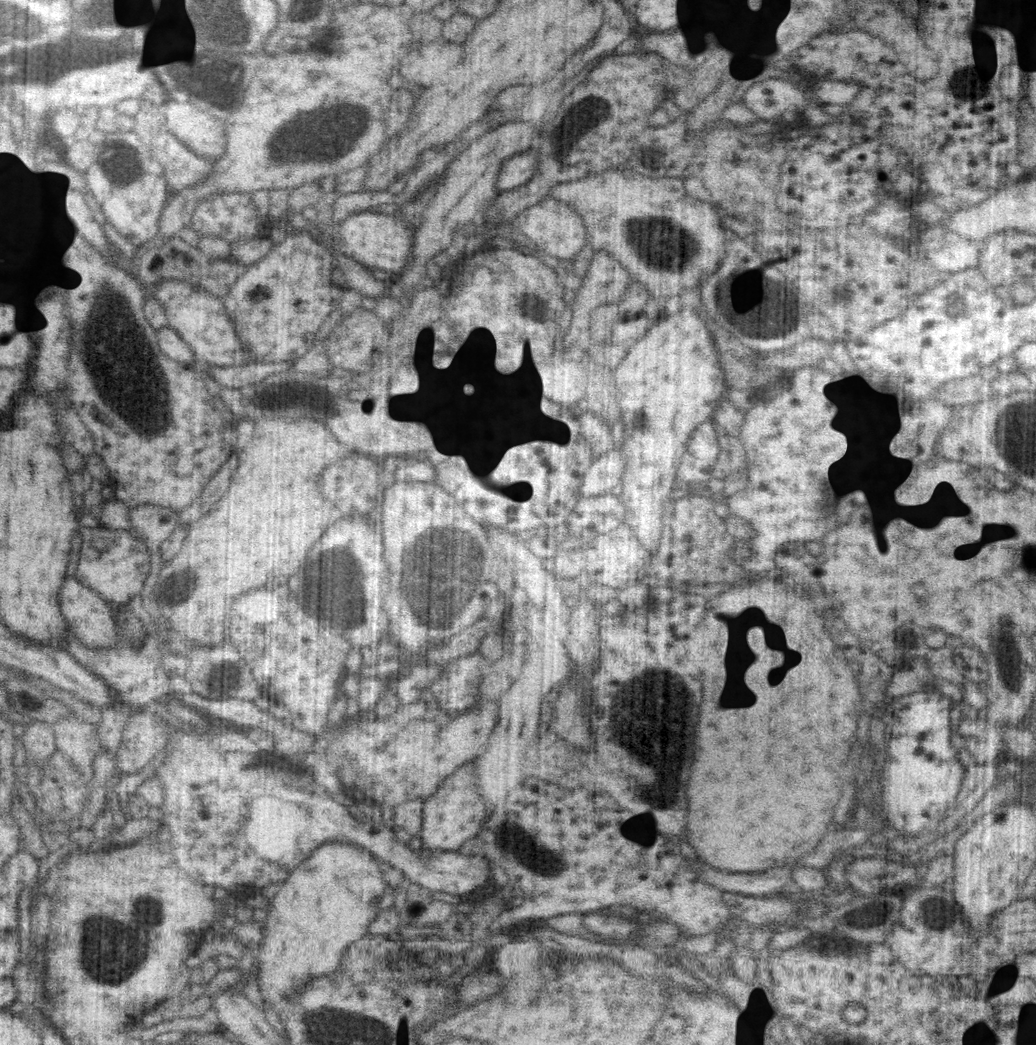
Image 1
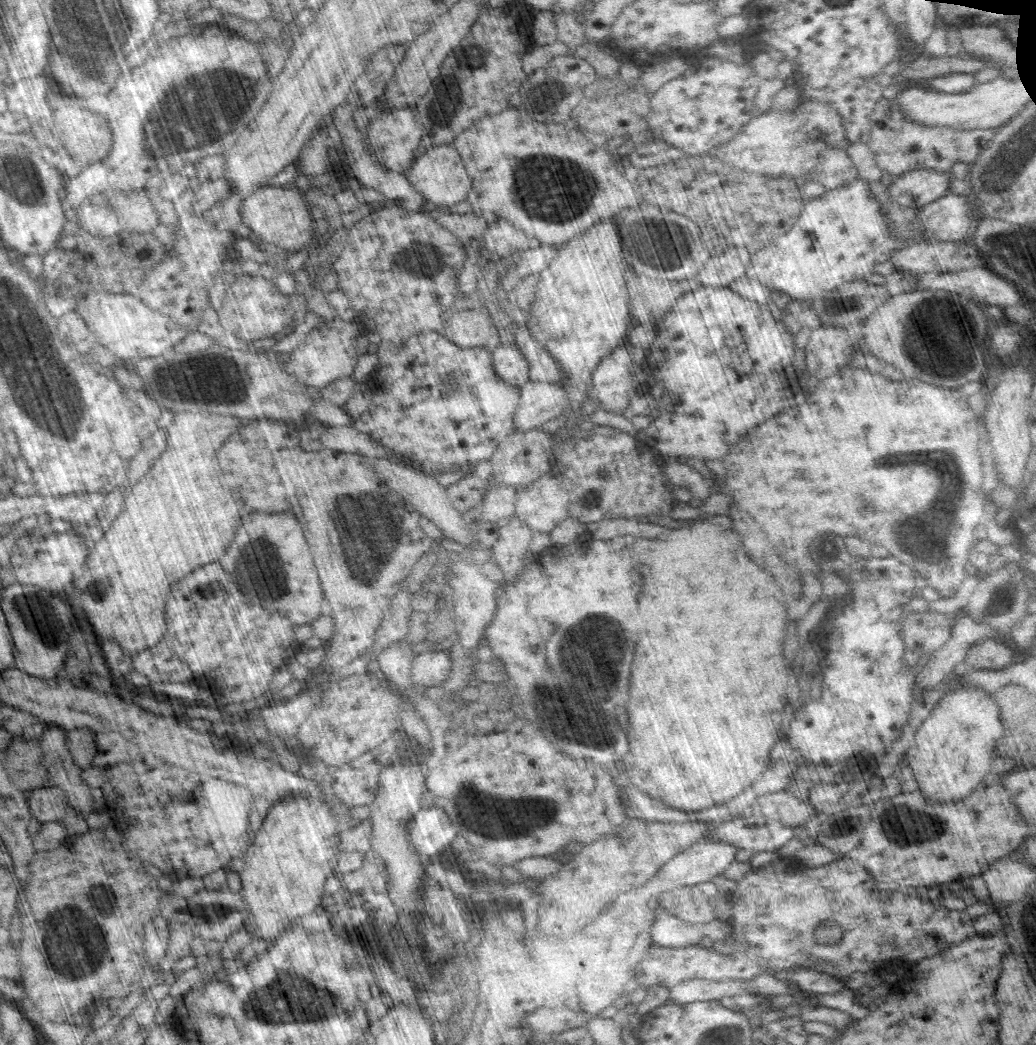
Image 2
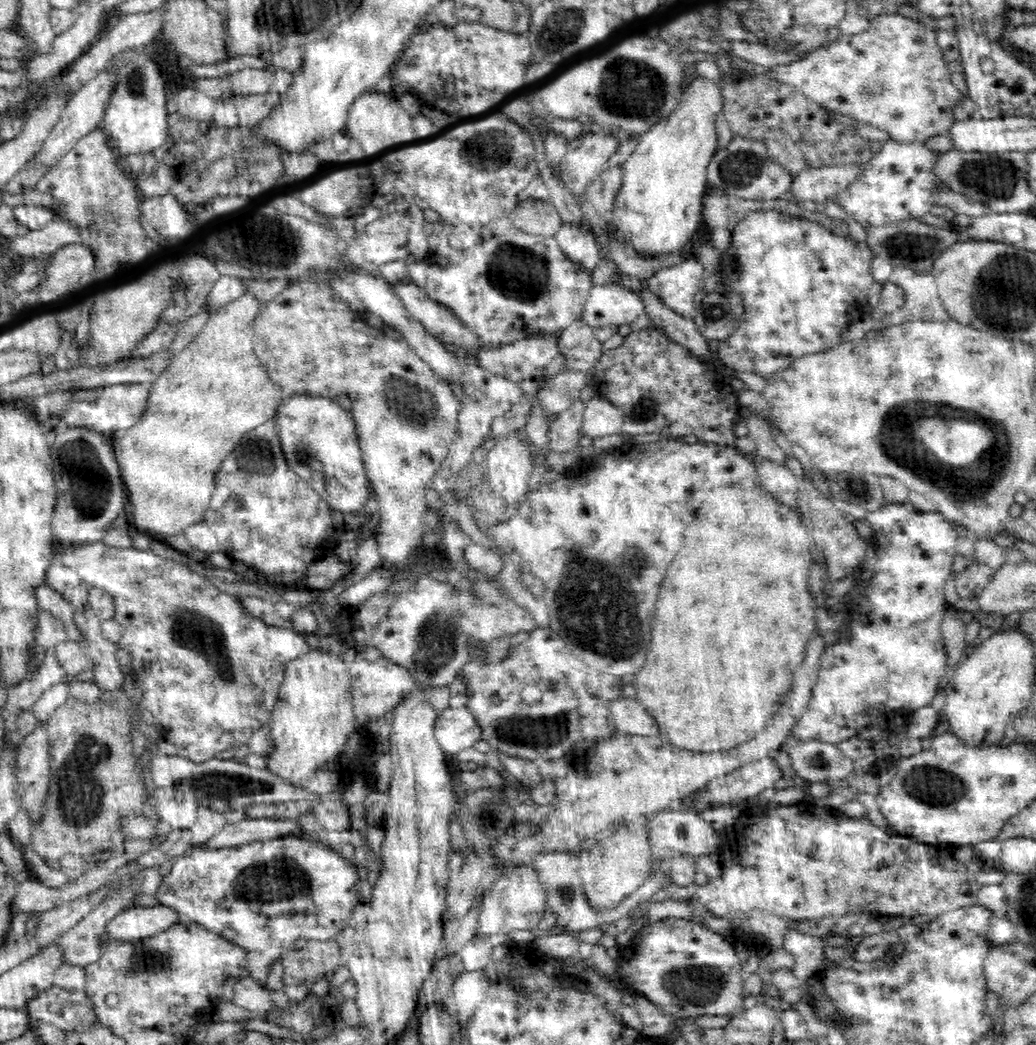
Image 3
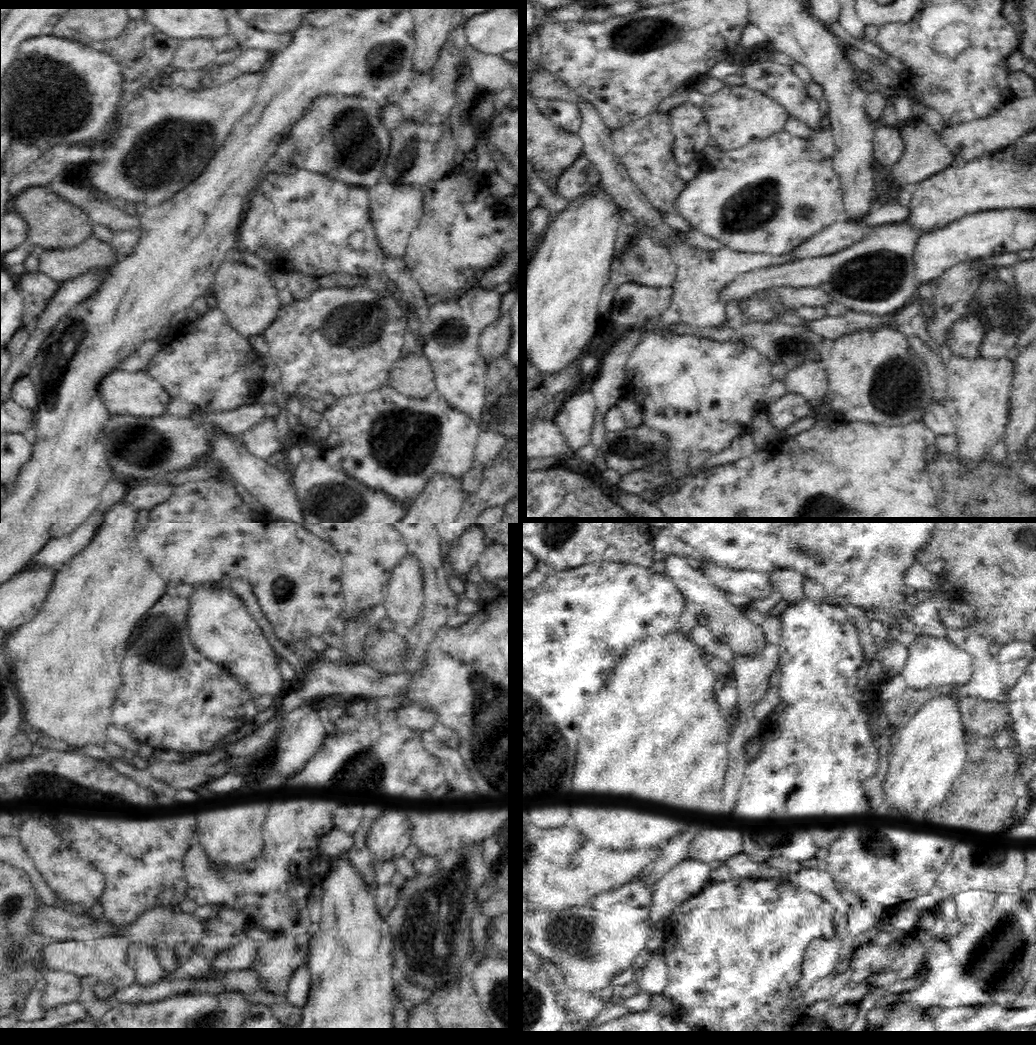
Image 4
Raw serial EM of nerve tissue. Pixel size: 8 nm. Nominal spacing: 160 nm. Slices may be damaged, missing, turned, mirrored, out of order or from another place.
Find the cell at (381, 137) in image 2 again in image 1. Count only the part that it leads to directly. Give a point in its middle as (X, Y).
(517, 171)

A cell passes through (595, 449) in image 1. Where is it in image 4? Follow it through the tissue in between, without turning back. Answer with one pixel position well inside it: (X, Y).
(451, 333)

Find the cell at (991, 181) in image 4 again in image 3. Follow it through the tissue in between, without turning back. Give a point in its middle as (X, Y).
(1017, 134)

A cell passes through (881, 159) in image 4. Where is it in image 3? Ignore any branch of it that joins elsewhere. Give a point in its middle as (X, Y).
(1035, 40)

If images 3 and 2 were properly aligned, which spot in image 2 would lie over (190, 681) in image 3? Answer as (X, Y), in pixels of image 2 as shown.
(170, 813)

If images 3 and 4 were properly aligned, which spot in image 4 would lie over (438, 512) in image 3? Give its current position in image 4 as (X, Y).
(339, 673)

